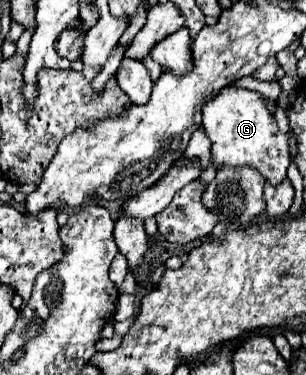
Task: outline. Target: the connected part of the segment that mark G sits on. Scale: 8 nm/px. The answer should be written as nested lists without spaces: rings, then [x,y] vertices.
[[[228,86],[222,88],[214,100],[204,104],[204,122],[202,128],[212,140],[212,156],[216,166],[252,166],[256,168],[272,186],[280,184],[286,178],[286,168],[290,166],[290,148],[288,136],[280,132],[274,114],[266,108],[262,94]]]

